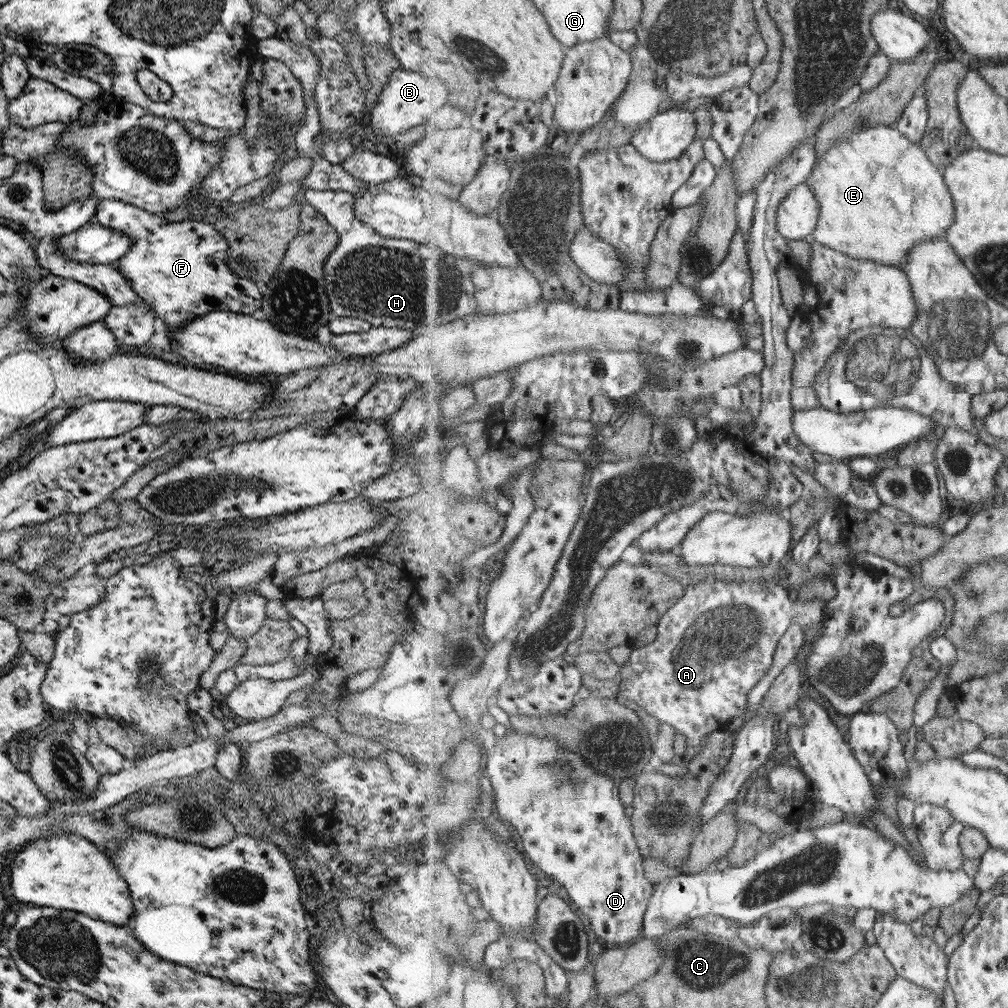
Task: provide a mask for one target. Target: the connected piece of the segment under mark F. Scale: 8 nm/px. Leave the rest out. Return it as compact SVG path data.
M100 199L92 220L131 239L127 252L113 262L114 267L124 274L131 291L149 305L154 317L163 321L168 340L172 340L184 322L207 312L251 315L259 310L261 294L255 282L230 271L226 265L227 243L213 225L189 220L165 224L161 216L119 200Z

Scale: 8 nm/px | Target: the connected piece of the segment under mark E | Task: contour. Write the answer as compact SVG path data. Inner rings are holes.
M875 125L869 127L868 130L853 133L846 139L841 139L838 143L831 145L831 150L825 153L825 156L819 162L816 162L812 176L813 181L815 181L813 184L813 193L815 193L817 201L821 203L819 209L819 224L817 230L815 230L815 234L813 234L812 240L819 241L829 248L844 252L847 256L855 257L856 259L872 260L884 265L902 268L907 255L915 245L937 237L945 238L947 236L947 228L955 220L955 210L957 210L955 199L953 199L953 195L951 195L950 189L947 187L944 172L935 166L935 164L931 163L928 154L923 151L921 144L909 140L897 126Z

